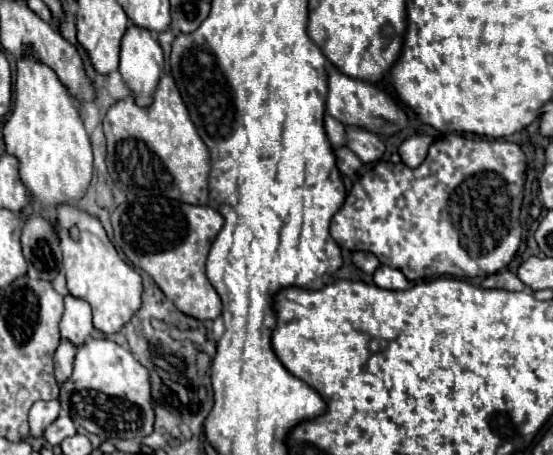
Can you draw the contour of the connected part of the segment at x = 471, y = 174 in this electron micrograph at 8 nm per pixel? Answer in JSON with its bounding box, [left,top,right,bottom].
[330,134,526,282]

